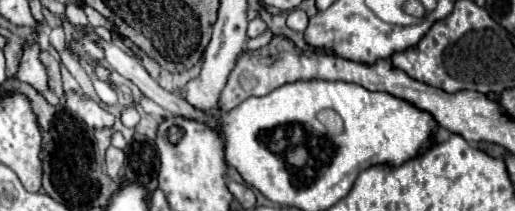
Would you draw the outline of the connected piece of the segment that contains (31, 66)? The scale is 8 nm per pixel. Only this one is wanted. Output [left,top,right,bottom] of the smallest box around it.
[16,52,58,106]

